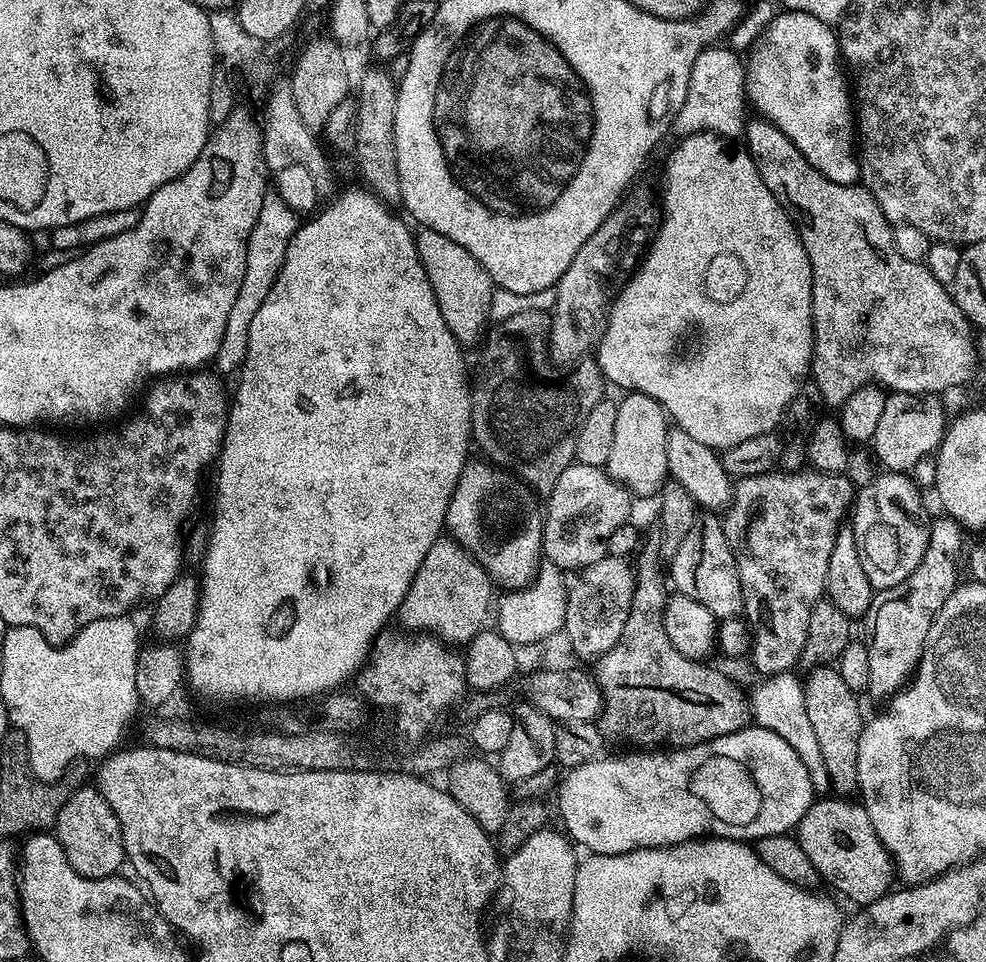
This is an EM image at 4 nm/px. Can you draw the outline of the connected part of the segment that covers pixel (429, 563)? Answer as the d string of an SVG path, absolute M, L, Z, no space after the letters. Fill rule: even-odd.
M437 538L426 558L422 558L422 566L418 566L406 598L402 598L398 621L404 627L401 629L412 634L433 632L431 635L444 646L466 646L479 632L485 631L484 619L488 607L491 609L494 604L492 592L492 580L463 548L450 538Z

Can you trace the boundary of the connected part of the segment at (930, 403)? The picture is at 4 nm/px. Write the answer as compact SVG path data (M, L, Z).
M892 392L886 407L882 410L882 418L878 421L878 430L874 430L870 447L890 472L911 473L912 468L922 458L933 455L940 447L946 431L944 408L941 397L936 394L919 396L905 392Z

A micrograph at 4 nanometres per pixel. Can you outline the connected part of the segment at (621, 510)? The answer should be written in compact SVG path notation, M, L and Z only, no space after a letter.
M573 463L566 470L562 470L562 475L558 477L558 482L554 482L551 492L546 496L546 507L544 514L544 551L543 559L547 563L561 570L576 568L583 570L598 562L608 555L608 539L618 526L629 523L628 511L634 503L633 497L623 484L609 478L604 468L595 468L585 464Z

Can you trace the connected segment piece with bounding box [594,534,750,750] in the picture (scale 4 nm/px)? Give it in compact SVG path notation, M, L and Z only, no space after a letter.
M652 534L649 540L647 537L641 543L634 560L636 589L626 626L622 630L622 638L618 638L614 647L595 661L594 679L602 697L598 727L605 741L628 744L624 746L663 746L665 749L675 750L705 744L719 736L734 734L749 727L750 700L746 692L744 696L744 688L736 681L724 677L716 666L707 668L707 663L678 654L670 638L666 638L664 607L668 604L670 588L666 583L665 565L663 568L660 560L662 561L660 537Z

